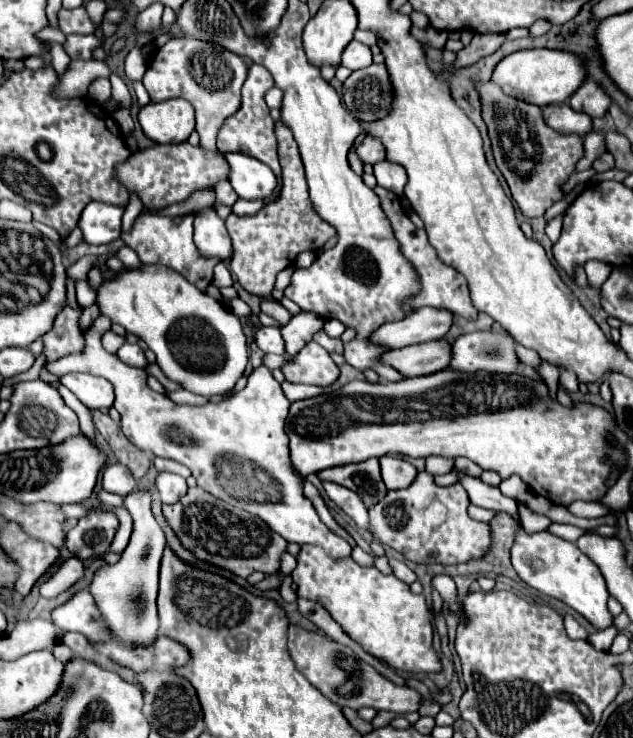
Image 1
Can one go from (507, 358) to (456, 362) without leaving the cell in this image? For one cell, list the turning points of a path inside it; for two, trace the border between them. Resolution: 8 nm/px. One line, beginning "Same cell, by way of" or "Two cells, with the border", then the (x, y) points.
Same cell, by way of (474, 358)

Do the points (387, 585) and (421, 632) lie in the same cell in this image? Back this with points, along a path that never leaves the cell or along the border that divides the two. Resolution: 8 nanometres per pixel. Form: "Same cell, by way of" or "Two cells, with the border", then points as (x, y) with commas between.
Same cell, by way of (419, 619)

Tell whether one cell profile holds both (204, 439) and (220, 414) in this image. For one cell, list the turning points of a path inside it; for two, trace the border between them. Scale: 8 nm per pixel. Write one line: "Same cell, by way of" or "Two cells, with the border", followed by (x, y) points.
Same cell, by way of (218, 430)

